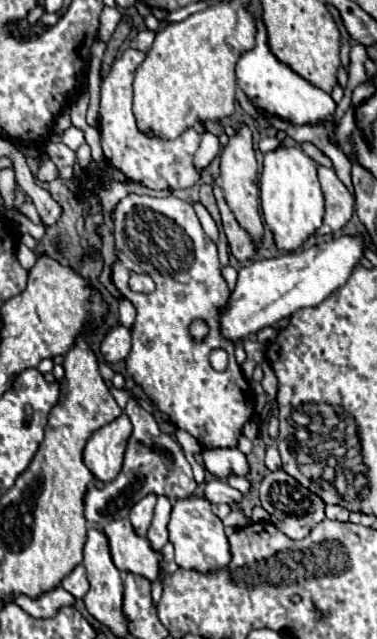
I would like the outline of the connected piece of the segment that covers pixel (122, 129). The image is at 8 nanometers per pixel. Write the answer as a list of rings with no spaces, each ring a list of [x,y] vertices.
[[[126,50],[122,56],[114,58],[110,72],[102,78],[98,116],[104,156],[130,180],[140,182],[152,190],[160,190],[166,186],[174,190],[190,188],[200,180],[200,172],[192,164],[192,156],[200,144],[200,134],[194,128],[188,128],[182,136],[178,136],[178,140],[158,140],[138,132],[136,118],[132,114],[132,78],[136,66],[144,60],[144,56],[144,52]]]

